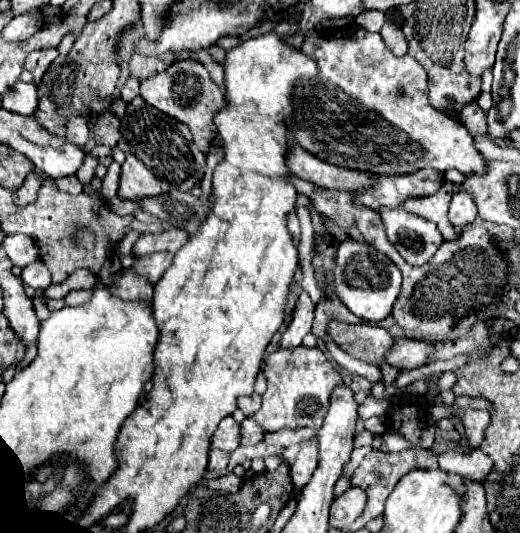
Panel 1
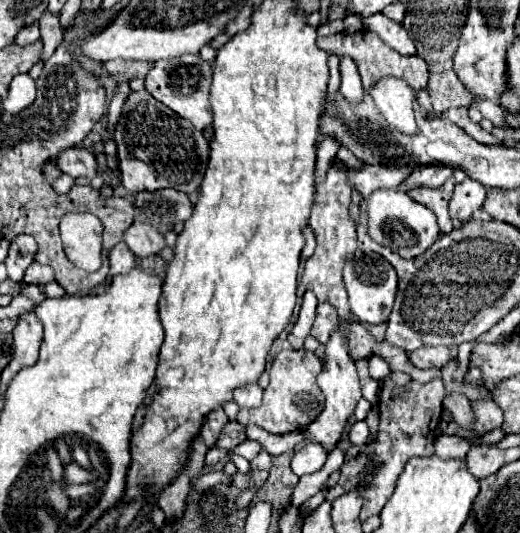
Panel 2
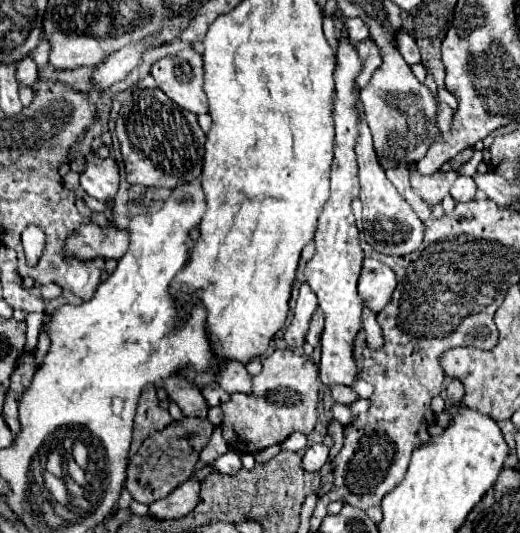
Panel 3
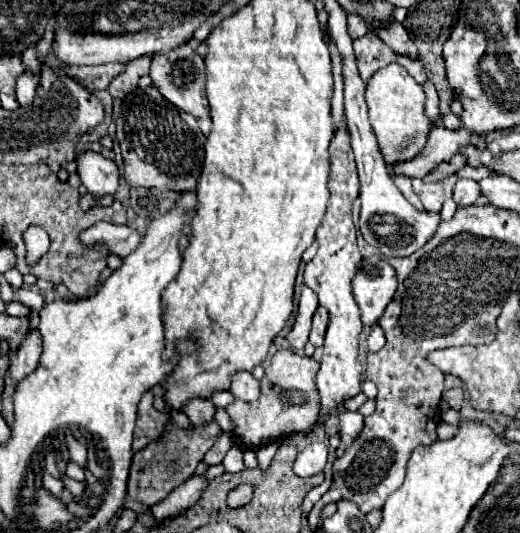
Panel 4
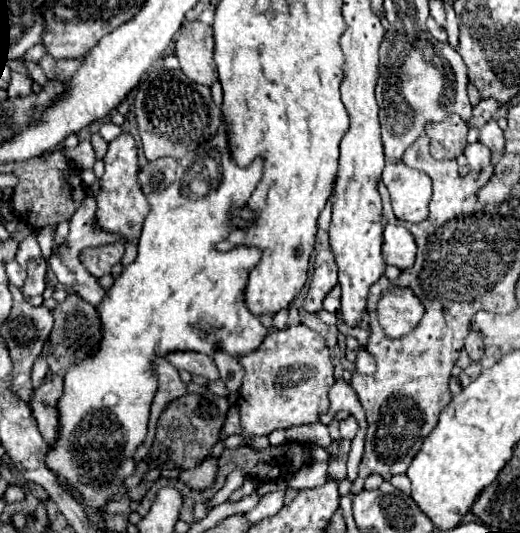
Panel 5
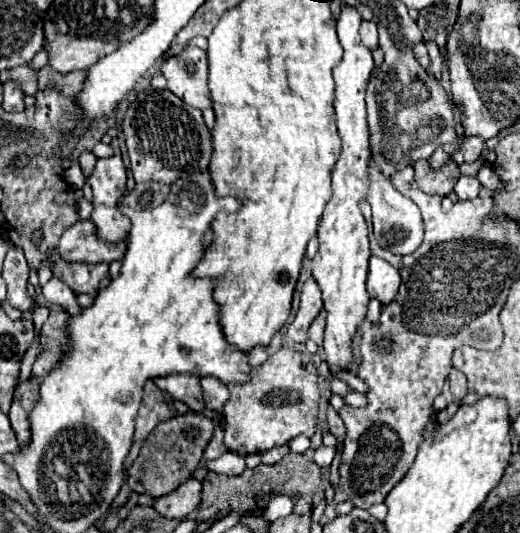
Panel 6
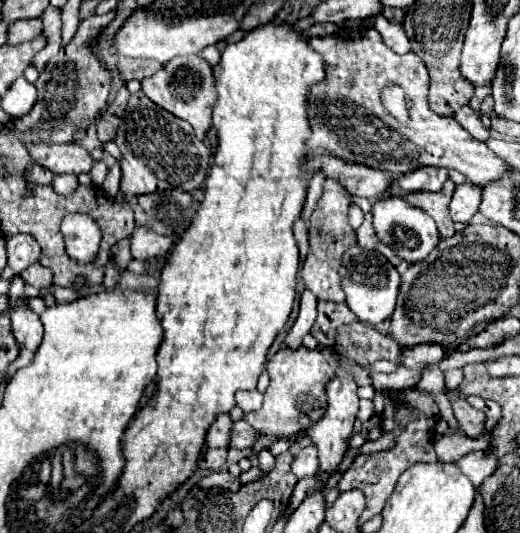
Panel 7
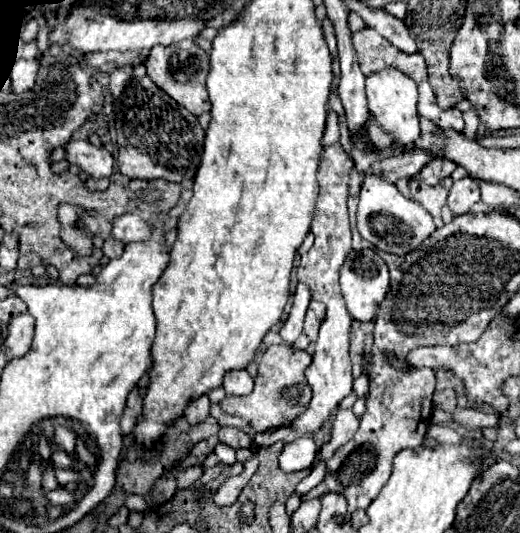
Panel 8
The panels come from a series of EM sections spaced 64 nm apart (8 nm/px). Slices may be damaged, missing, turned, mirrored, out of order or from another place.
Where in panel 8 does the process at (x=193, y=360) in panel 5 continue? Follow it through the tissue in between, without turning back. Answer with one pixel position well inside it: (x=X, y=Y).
(x=197, y=411)

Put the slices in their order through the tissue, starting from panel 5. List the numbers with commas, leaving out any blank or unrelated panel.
5, 6, 3, 4, 8, 2, 7, 1

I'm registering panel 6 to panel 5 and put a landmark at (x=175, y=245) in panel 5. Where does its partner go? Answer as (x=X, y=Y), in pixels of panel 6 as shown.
(x=160, y=266)

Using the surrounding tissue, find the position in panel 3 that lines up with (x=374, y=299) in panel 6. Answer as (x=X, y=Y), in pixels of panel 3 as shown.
(x=369, y=299)

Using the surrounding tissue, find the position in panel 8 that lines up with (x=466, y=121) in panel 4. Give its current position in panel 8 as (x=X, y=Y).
(x=464, y=120)

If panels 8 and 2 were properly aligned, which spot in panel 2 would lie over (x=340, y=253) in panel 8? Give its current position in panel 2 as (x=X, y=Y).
(x=346, y=257)

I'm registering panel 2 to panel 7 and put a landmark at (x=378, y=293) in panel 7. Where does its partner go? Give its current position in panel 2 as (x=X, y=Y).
(x=378, y=293)

